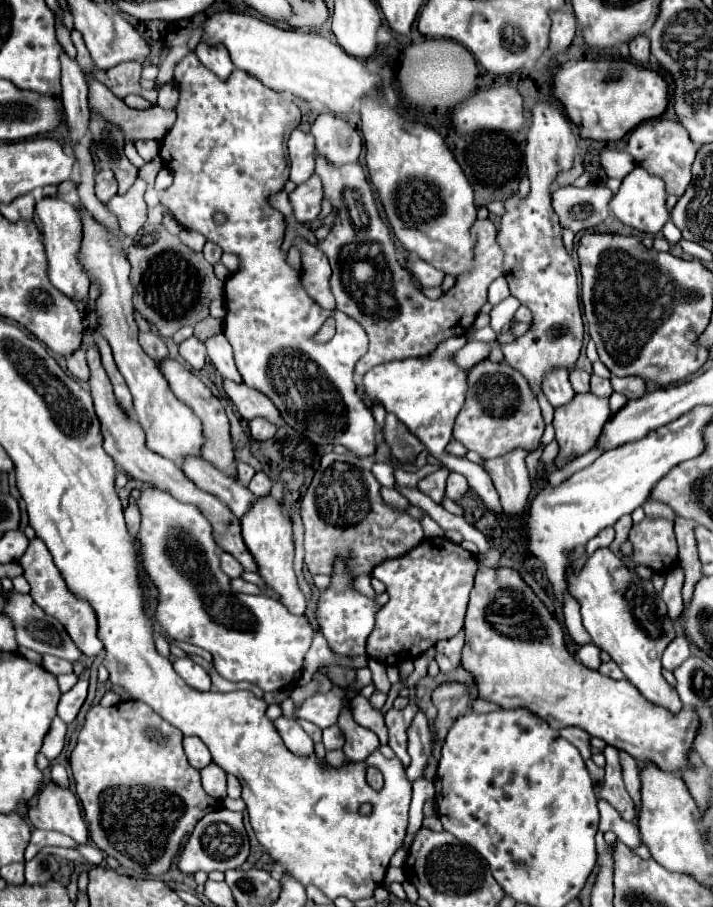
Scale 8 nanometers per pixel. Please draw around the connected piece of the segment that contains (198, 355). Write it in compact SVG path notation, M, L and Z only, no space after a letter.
M189 337L179 345L179 355L193 367L201 369L205 365L205 343L197 337Z

